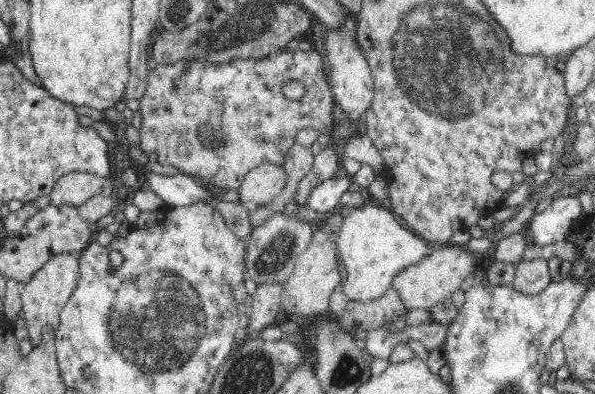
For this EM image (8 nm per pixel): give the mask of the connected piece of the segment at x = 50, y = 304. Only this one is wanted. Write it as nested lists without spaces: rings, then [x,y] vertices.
[[[59,250],[57,254],[49,257],[33,276],[25,282],[24,290],[21,293],[22,310],[24,320],[27,320],[29,328],[29,339],[33,342],[33,347],[41,344],[43,334],[41,330],[46,325],[57,328],[60,322],[60,313],[69,294],[73,292],[78,278],[78,257],[76,253],[67,250]]]

